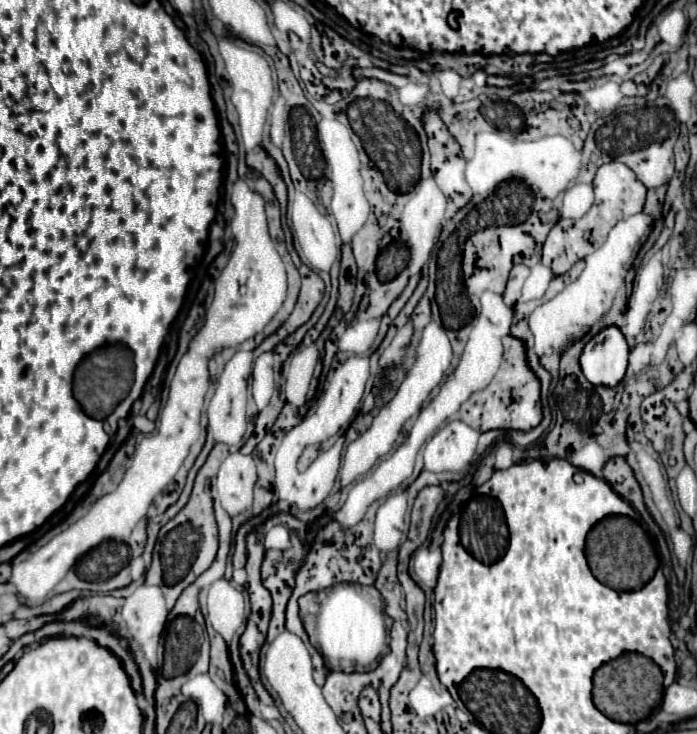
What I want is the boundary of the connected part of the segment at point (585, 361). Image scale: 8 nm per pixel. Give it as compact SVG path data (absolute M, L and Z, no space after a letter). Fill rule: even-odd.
M605 327L599 331L581 353L581 369L589 383L613 387L627 369L629 345L617 327Z

